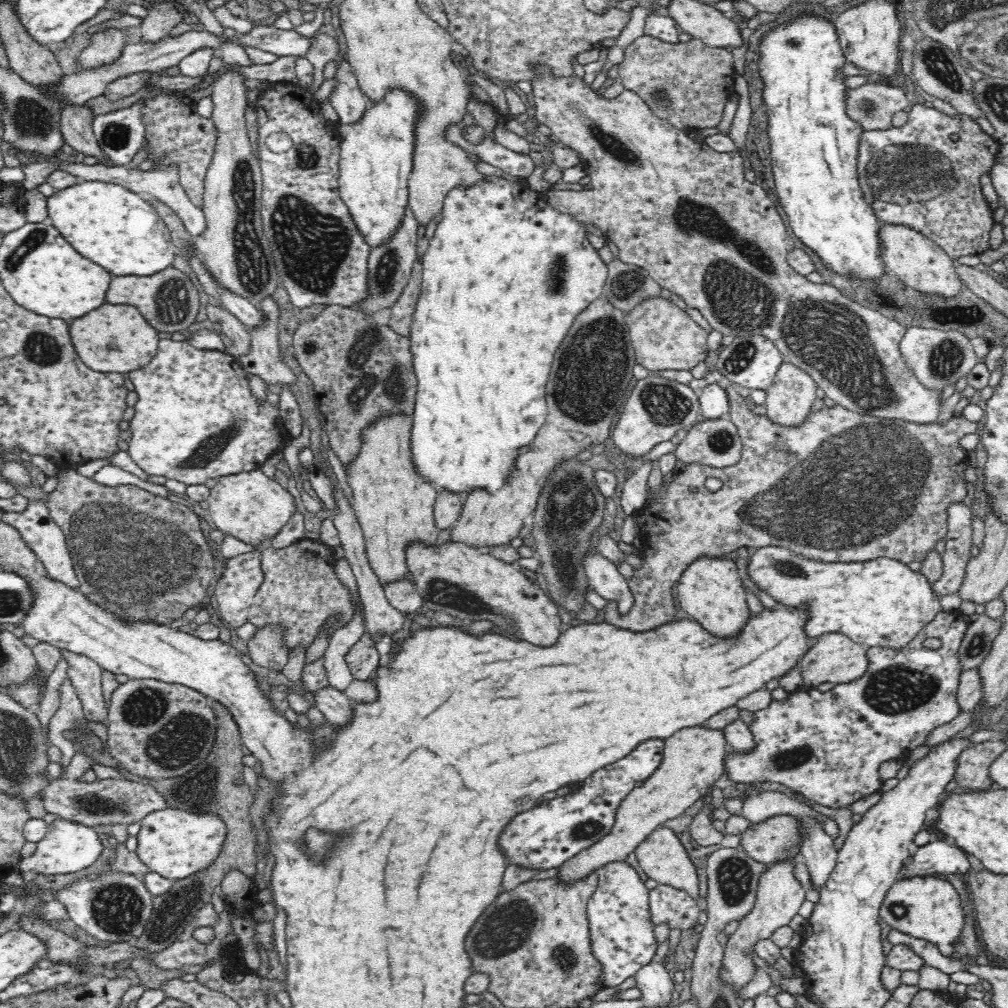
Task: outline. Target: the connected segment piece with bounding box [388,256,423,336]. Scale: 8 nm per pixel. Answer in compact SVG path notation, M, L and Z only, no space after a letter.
M417 256L412 267L411 279L407 282L407 286L403 288L399 298L390 306L391 316L388 324L392 327L392 330L402 336L411 332L411 324L420 296L422 280L423 261Z

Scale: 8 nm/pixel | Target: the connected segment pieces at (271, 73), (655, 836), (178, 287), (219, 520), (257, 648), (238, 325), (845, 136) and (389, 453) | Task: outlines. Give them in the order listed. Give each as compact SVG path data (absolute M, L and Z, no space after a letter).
M280 56L274 64L258 64L242 67L241 72L247 79L268 80L270 83L291 83L301 85L296 73L294 59L296 56Z
M666 827L656 828L636 847L635 855L640 868L649 878L660 884L668 884L670 887L686 891L692 898L698 899L699 885L694 865L692 865L692 861L686 855L682 843L678 841L678 837L672 830Z
M172 267L164 272L157 272L152 276L116 276L112 280L112 288L108 288L108 302L110 304L132 304L138 306L140 312L144 312L144 318L152 328L157 331L164 330L164 336L188 328L200 308L198 292L194 284L188 280L188 276L180 270Z
M260 469L218 477L210 488L207 520L210 525L244 543L260 546L268 536L275 536L296 510L292 496L275 480L269 480Z
M280 627L258 630L248 642L248 654L253 664L275 671L281 671L286 666L290 649L282 646L281 633Z
M210 301L205 306L205 310L206 318L212 323L218 321L224 336L234 340L235 346L225 348L227 353L238 358L249 351L250 335L247 326L238 317Z
M812 10L812 12L796 12L796 14L792 12L792 18L784 20L781 24L776 24L776 26L772 26L772 28L762 36L762 40L760 40L760 45L758 46L758 54L758 74L764 85L761 97L764 103L764 116L766 116L767 120L768 137L770 138L770 156L772 156L771 167L775 180L776 196L778 196L778 200L783 206L782 210L784 210L784 214L788 216L792 232L794 232L804 244L816 251L816 253L820 255L820 258L824 260L824 263L826 263L826 267L834 270L834 272L840 273L840 275L854 275L856 278L879 278L884 274L885 270L879 252L881 245L878 228L881 222L877 218L873 208L866 202L859 183L857 153L862 132L865 132L865 130L862 123L852 119L852 117L848 115L848 111L846 111L846 96L848 96L849 88L846 86L848 76L844 72L844 67L847 64L847 60L844 53L841 51L835 22L829 20L826 16L816 14L814 10Z
M390 414L376 418L376 422L372 422L368 428L362 430L362 448L354 461L348 462L345 468L346 484L352 491L351 506L365 538L365 553L373 574L380 579L381 586L408 576L407 548L413 543L422 543L426 547L434 546L440 530L434 517L437 498L435 486L424 483L413 466L411 430L412 416L407 414Z

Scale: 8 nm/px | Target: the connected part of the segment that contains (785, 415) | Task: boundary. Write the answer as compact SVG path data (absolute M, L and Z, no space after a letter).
M784 360L772 384L765 388L766 415L779 426L799 426L812 410L816 388L807 372Z

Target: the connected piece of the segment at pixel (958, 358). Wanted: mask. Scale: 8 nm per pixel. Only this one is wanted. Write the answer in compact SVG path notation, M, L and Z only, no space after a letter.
M910 327L907 328L900 342L900 352L904 362L907 363L907 368L917 378L917 382L922 382L922 385L928 387L929 390L942 392L944 386L957 382L976 364L986 362L986 355L978 356L970 341L971 339L956 329Z

